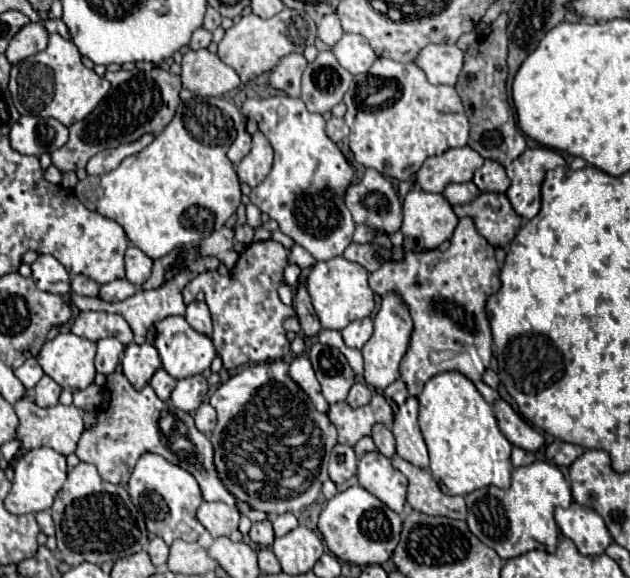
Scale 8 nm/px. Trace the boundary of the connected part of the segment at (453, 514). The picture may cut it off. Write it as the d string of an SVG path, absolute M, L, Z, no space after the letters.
M394 455L392 465L408 479L408 505L426 515L466 519L466 503L460 495L444 495L430 471L414 467L402 457Z

